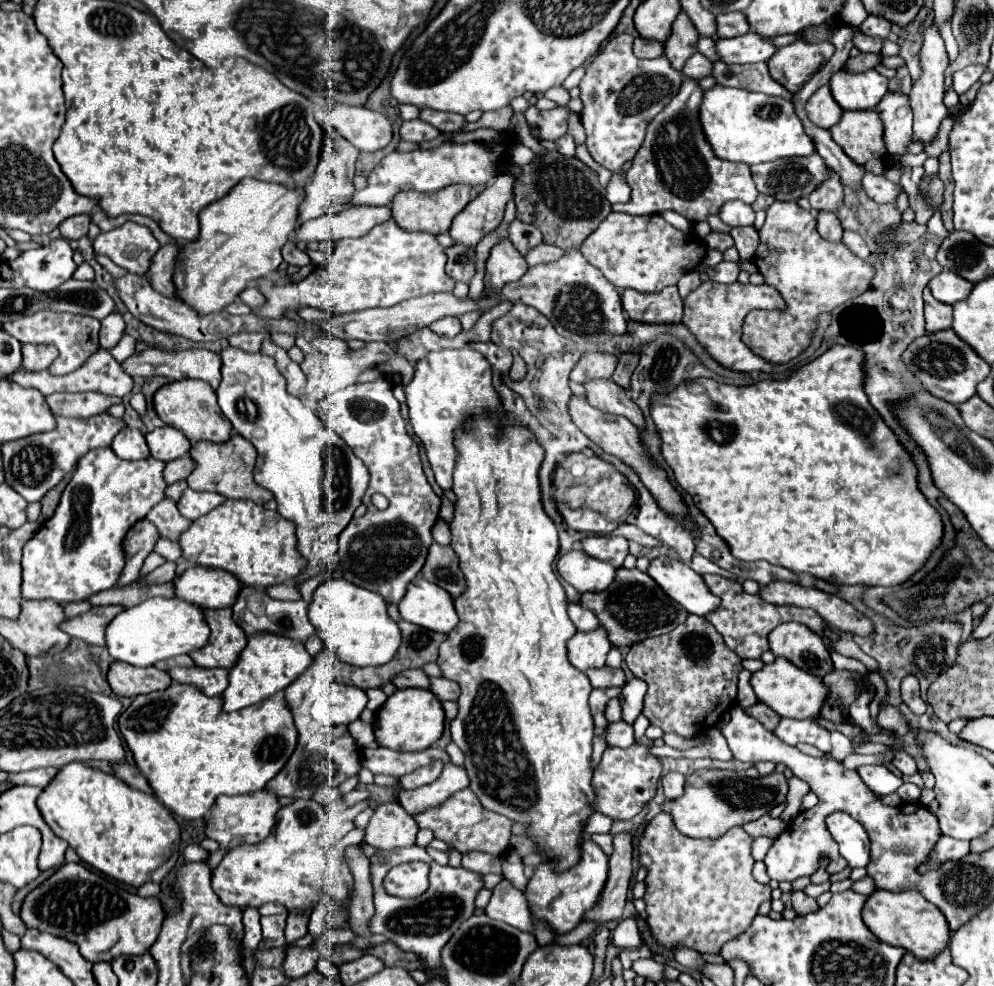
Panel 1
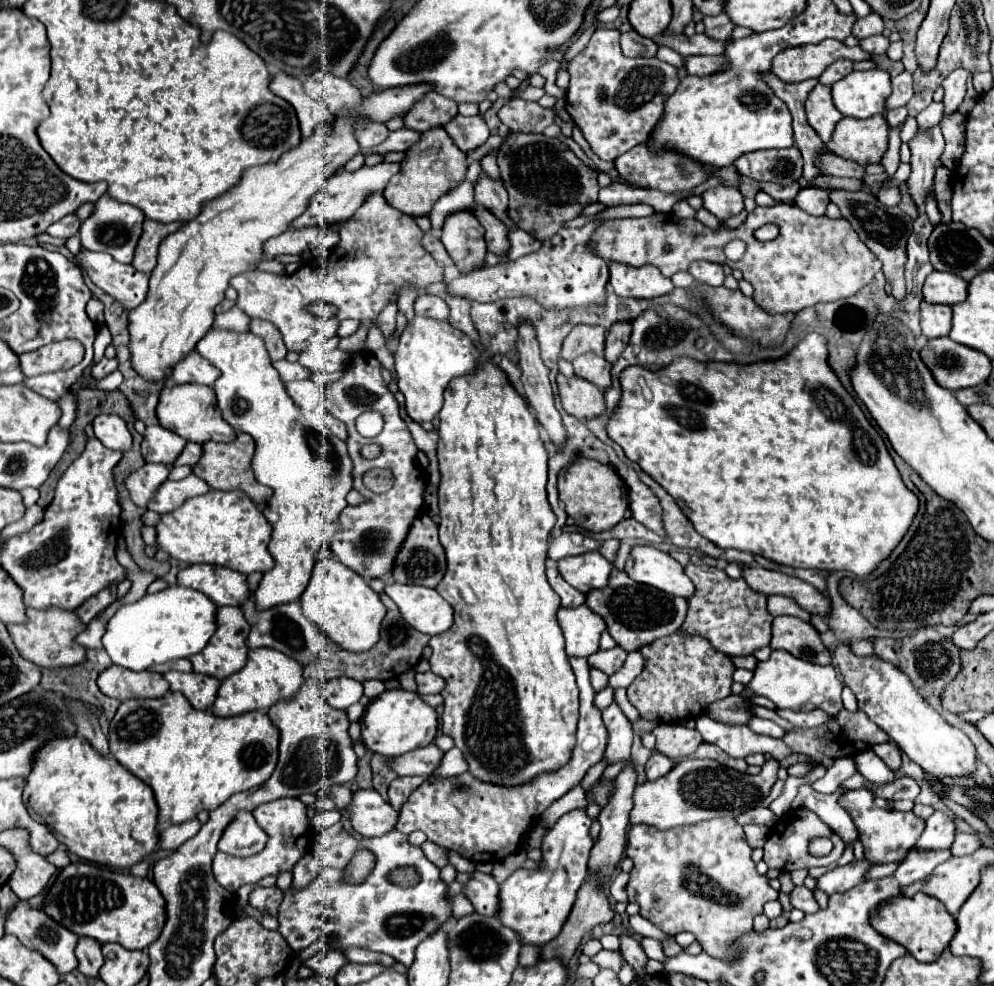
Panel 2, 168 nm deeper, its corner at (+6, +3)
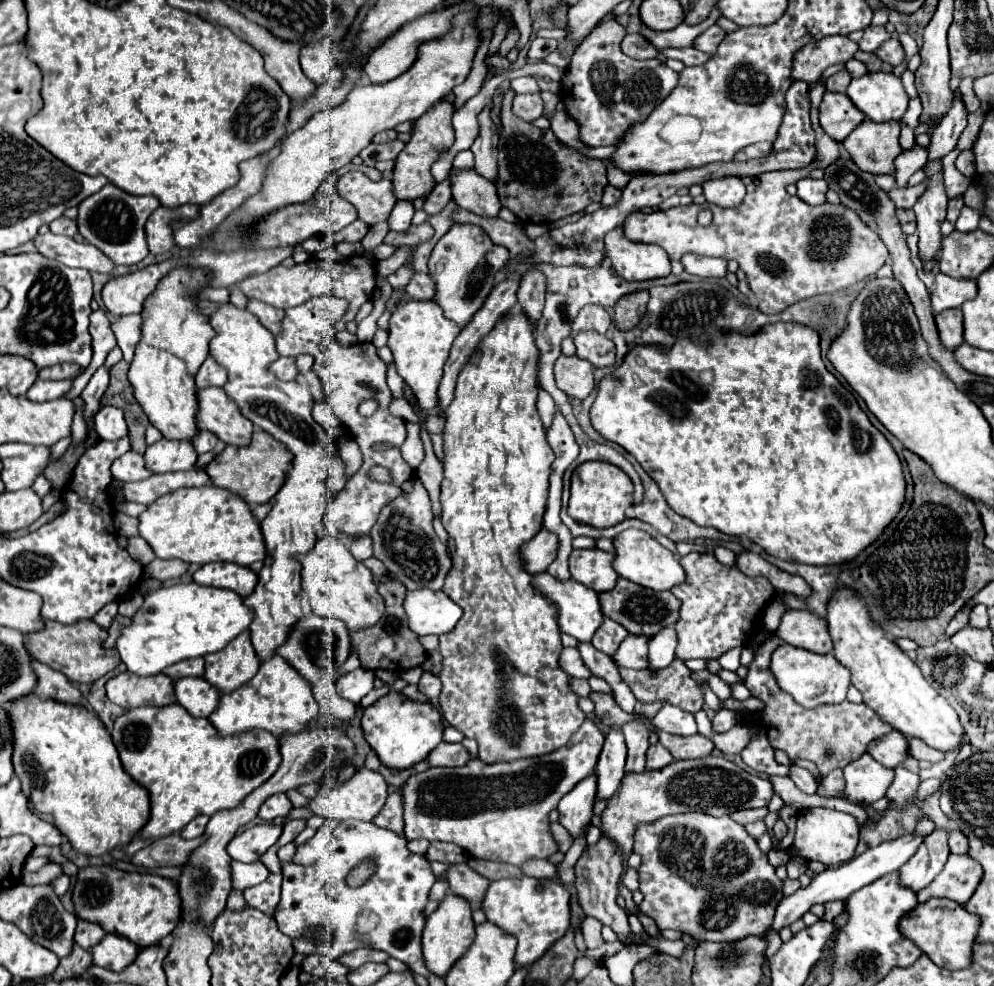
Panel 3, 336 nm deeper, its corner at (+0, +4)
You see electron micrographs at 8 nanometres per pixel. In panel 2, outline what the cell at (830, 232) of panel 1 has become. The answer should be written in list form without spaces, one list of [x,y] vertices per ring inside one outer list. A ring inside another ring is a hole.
[[[804,187],[798,191],[794,205],[798,205],[800,209],[804,209],[810,215],[824,215],[826,213],[826,205],[828,205],[828,193],[826,189],[820,187]]]

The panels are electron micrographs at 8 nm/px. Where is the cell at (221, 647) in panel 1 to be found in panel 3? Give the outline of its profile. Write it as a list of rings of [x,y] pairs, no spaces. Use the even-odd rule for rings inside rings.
[[[244,630],[220,652],[204,656],[206,672],[204,678],[220,688],[224,694],[236,690],[240,684],[248,682],[260,666],[260,658],[250,640],[250,632]]]

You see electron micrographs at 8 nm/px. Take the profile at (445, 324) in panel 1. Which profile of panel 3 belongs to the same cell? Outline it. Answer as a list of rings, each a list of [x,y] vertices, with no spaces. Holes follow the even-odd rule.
[[[414,274],[410,284],[406,286],[406,294],[414,300],[434,300],[436,296],[436,282],[426,274]]]

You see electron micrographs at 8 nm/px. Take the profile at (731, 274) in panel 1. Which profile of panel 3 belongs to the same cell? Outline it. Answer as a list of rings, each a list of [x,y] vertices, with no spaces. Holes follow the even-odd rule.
[[[686,254],[682,258],[686,272],[700,278],[724,278],[728,270],[728,262],[720,258],[698,258],[694,254]]]

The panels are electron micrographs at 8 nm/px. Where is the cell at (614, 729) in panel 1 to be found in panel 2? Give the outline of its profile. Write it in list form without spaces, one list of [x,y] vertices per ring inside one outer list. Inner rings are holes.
[[[588,659],[568,661],[580,687],[580,721],[576,745],[566,767],[538,775],[534,783],[524,783],[522,787],[498,787],[494,783],[482,783],[482,779],[474,779],[470,771],[464,771],[462,775],[454,775],[450,779],[428,777],[418,789],[412,791],[412,795],[404,803],[394,829],[406,835],[412,831],[424,831],[426,837],[436,845],[450,851],[456,849],[456,853],[474,863],[492,863],[514,853],[524,843],[524,837],[532,827],[530,821],[536,821],[550,807],[550,803],[578,785],[586,771],[602,759],[606,749],[606,727],[602,723],[600,711],[592,703],[594,691],[588,681]]]

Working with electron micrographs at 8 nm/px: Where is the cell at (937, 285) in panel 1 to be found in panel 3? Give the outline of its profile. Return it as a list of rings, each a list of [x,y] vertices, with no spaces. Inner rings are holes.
[[[944,274],[936,276],[934,290],[932,290],[932,308],[934,312],[942,312],[948,308],[960,308],[966,300],[976,296],[976,282],[974,280],[956,280]]]

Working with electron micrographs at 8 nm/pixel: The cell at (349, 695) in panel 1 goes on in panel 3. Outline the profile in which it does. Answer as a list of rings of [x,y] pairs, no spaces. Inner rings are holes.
[[[358,668],[358,670],[348,672],[346,676],[338,678],[336,688],[342,698],[358,704],[372,690],[372,684],[374,684],[374,672]]]

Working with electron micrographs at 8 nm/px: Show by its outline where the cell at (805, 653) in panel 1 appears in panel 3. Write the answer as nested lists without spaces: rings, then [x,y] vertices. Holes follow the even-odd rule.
[[[788,610],[782,616],[778,630],[774,632],[782,642],[796,648],[804,648],[816,654],[830,654],[832,640],[828,634],[826,620],[818,618],[808,610]]]

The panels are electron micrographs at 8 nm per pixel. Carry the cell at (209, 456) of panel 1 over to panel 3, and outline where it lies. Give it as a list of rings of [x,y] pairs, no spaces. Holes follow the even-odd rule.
[[[256,430],[252,436],[252,444],[238,448],[238,446],[226,446],[206,468],[206,474],[210,476],[214,486],[232,490],[234,494],[244,496],[248,504],[266,504],[276,496],[276,492],[282,488],[286,470],[290,468],[292,454],[276,442],[270,434],[264,430]]]

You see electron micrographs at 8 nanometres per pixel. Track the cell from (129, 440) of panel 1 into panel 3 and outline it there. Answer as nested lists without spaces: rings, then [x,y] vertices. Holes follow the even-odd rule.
[[[106,406],[104,410],[98,410],[94,416],[96,432],[104,440],[120,440],[128,436],[128,426],[124,420],[124,412],[116,410],[114,406]]]

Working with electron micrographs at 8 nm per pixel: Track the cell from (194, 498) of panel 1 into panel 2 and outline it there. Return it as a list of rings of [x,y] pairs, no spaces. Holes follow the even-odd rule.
[[[188,475],[180,481],[168,479],[166,483],[162,483],[162,487],[158,487],[154,499],[146,507],[156,513],[168,513],[168,511],[174,511],[176,507],[180,507],[186,499],[204,495],[206,491],[210,491],[210,487],[196,475]]]

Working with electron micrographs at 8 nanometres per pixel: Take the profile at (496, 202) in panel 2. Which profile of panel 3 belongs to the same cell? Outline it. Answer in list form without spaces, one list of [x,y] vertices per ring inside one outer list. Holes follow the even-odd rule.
[[[486,106],[480,112],[478,120],[480,120],[480,136],[476,138],[476,142],[470,148],[476,156],[474,170],[482,178],[486,178],[490,182],[496,182],[496,178],[498,178],[498,152],[496,152],[498,134],[496,134],[494,122],[490,118],[490,106]]]

